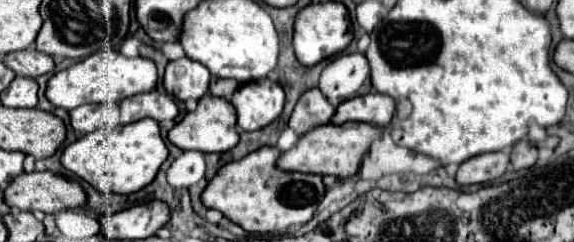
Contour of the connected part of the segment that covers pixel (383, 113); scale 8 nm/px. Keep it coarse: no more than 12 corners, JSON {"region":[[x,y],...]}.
{"region":[[379,92],[337,106],[333,124],[389,126],[395,98]]}

